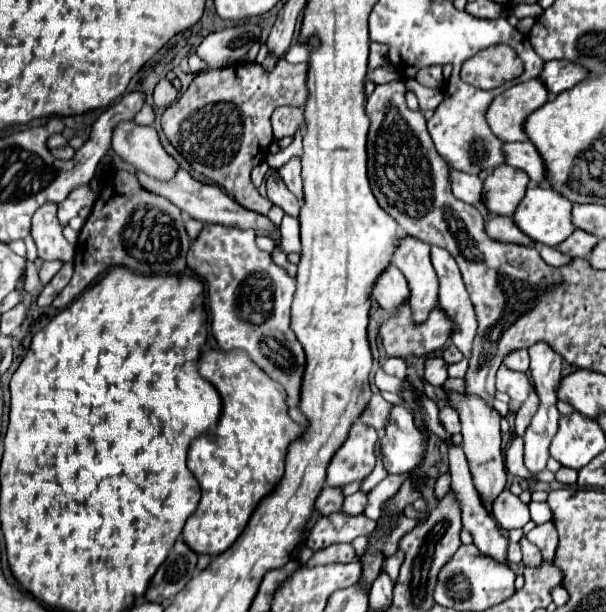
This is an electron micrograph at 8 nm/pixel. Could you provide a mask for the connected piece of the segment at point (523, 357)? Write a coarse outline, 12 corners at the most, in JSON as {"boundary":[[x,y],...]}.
{"boundary":[[513,351],[505,357],[505,365],[513,371],[527,373],[529,353]]}

